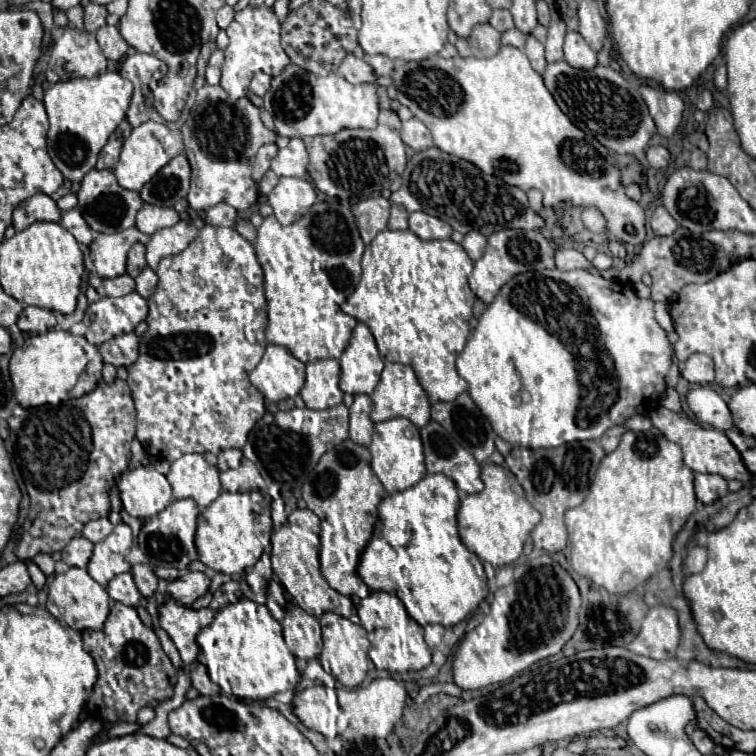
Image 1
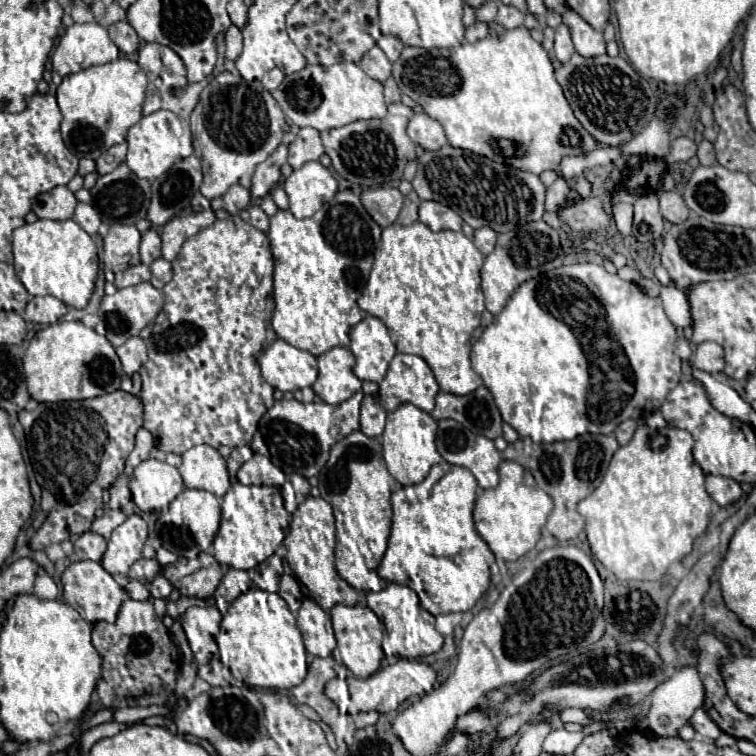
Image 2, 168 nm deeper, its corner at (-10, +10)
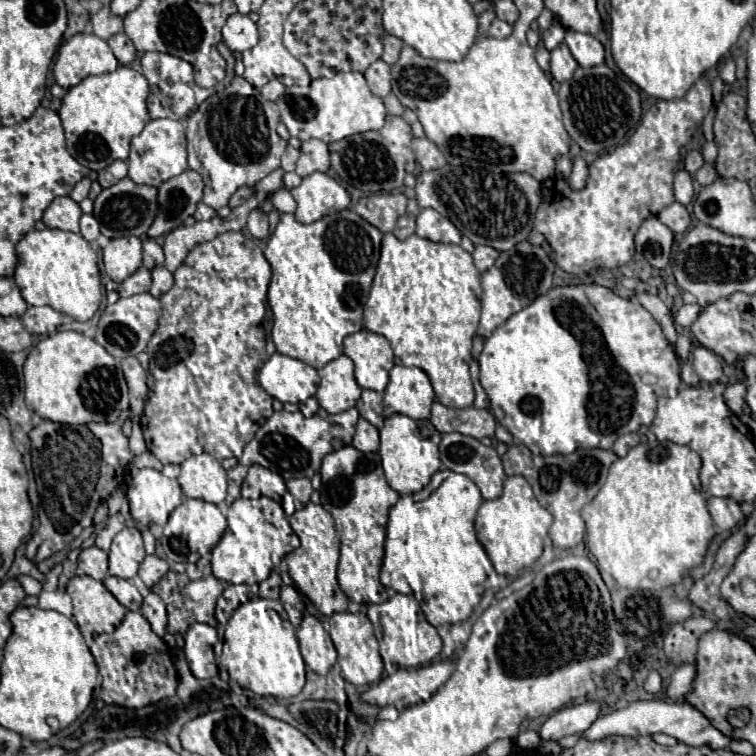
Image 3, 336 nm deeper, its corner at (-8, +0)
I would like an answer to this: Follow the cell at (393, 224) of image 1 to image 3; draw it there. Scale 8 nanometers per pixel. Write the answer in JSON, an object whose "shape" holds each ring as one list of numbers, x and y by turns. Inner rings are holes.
{"shape":[[410,198,410,200,408,200,408,212,398,220,398,224,396,224,396,228,394,228,394,236,396,236,398,240,404,240,404,238,408,238,408,236,414,234,416,216,418,216,418,214,420,214,420,208,418,208,416,200]]}

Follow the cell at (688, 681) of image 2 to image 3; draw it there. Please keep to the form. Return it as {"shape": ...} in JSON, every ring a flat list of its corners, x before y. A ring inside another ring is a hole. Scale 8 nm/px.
{"shape":[[682,664,674,670,670,684,666,688,666,698,674,702,686,702,686,696,692,692,692,682,696,678,694,664]]}

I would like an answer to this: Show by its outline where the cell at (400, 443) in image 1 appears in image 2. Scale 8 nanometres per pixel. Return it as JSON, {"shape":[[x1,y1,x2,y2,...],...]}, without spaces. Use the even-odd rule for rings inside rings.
{"shape":[[402,404,394,412,388,412,386,418,386,428,382,436,382,446,384,446,384,462,388,466,388,472,402,484,418,484,426,478,430,468,438,462,442,462,442,456,438,456,436,450,436,420,416,408,414,404]]}

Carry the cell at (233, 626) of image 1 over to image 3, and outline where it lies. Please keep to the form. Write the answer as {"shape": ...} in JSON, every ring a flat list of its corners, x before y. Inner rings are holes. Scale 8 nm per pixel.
{"shape":[[252,598,232,614,224,632,219,664,226,666,231,680,260,696,284,700,294,698,304,688,304,660,298,650,296,630,288,622,280,600]]}

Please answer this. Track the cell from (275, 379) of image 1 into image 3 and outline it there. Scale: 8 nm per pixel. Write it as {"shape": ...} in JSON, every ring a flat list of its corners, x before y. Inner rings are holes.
{"shape":[[274,352,260,368,260,386,276,400,300,404,316,394,318,372,302,360]]}

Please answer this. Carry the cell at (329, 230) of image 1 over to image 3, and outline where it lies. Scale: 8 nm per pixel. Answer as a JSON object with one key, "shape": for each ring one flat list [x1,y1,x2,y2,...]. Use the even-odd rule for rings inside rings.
{"shape":[[350,208,328,214,312,224,296,222,294,214,280,216,268,246,264,248,264,256,272,266,272,280,268,288,268,304,274,314,272,340,280,354,298,358,312,368,322,368,342,354,344,336,362,330,362,306,376,272,374,264,380,256,380,240,382,232]]}

